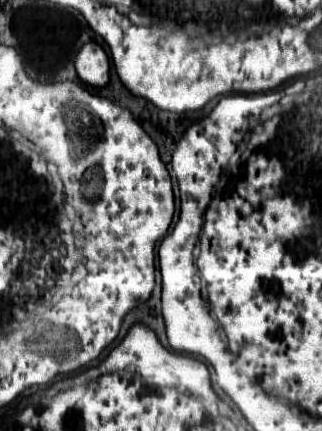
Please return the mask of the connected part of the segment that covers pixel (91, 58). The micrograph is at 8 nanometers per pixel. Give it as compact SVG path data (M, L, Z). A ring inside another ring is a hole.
M90 42L78 52L76 72L84 84L92 88L104 88L110 82L110 62L102 46Z

